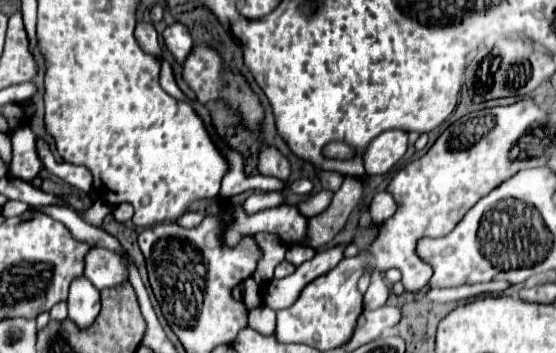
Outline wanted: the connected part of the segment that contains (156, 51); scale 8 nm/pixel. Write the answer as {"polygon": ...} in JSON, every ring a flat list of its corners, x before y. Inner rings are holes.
{"polygon":[[139,23,139,25,135,27,135,39,137,39,139,47,141,47,145,53,149,53,149,55,153,55,153,57,161,57,161,47,159,47,159,41,157,41,157,31,155,31,153,25,149,25,149,23]]}

